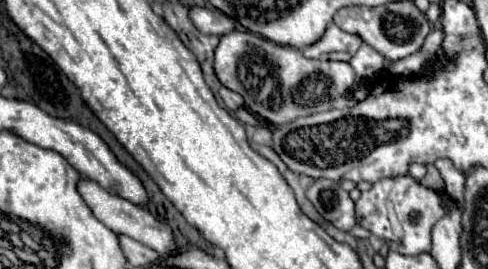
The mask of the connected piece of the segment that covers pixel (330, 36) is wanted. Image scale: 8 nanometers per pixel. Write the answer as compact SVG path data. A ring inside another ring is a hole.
M332 23L326 29L324 37L316 45L306 47L302 53L310 59L348 62L352 55L358 51L360 43L362 43L362 39L358 35L354 39L352 33L346 33ZM354 43L356 43L356 49L354 49Z

